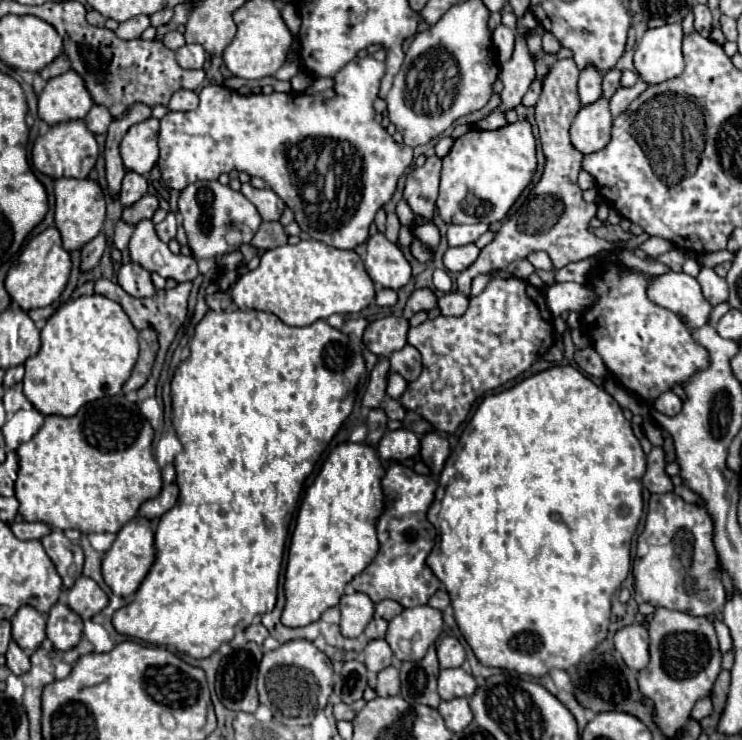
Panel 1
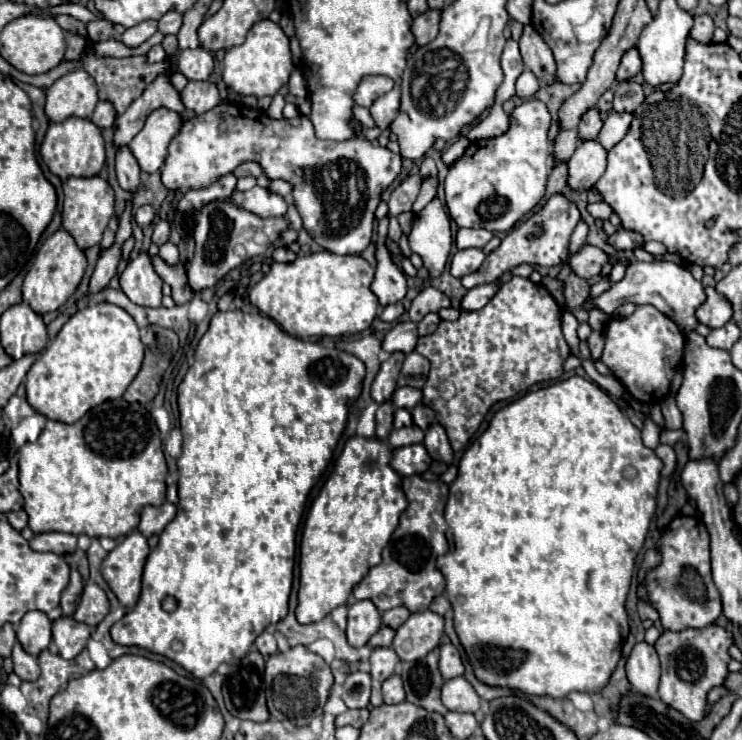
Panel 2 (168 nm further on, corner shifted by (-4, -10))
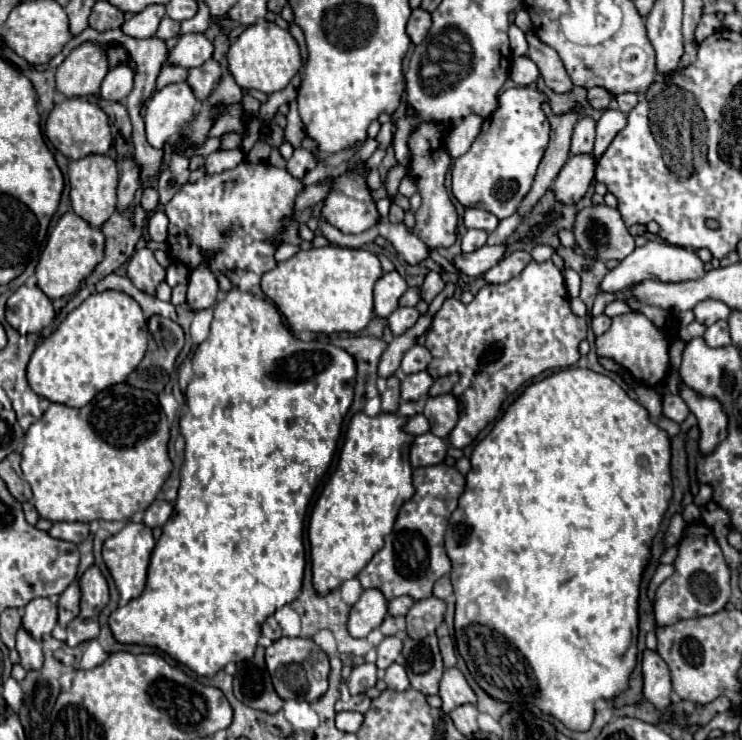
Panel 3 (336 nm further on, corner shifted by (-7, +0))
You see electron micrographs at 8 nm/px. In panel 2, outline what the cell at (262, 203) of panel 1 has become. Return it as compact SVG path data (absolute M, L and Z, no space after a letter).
M258 185L250 191L234 191L228 201L260 217L284 217L288 207L288 203L280 195L270 193L268 189Z

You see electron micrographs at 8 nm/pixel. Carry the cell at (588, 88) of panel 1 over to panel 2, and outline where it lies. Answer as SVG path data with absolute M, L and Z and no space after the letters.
M590 107L590 109L580 117L578 137L580 137L580 139L596 139L598 133L600 133L600 129L602 129L600 111L598 111L598 107Z

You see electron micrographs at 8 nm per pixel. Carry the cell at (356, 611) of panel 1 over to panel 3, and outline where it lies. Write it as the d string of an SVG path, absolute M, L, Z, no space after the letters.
M379 589L363 591L361 599L351 607L349 633L351 637L367 637L369 631L381 625L387 615L387 601Z

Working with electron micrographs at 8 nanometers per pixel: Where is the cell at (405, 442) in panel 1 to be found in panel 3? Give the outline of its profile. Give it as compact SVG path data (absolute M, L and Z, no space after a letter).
M433 433L417 435L411 445L411 465L413 467L429 467L439 465L447 457L447 445L441 437Z

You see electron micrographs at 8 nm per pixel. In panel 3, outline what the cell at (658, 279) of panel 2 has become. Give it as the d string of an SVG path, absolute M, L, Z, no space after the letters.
M647 241L641 247L635 247L633 253L629 253L615 269L611 269L605 279L601 281L601 289L615 293L621 291L625 287L631 287L643 279L657 279L663 283L679 283L679 281L691 281L691 279L699 279L703 277L703 261L699 259L699 255L691 249L683 249L683 247L675 247L663 241Z

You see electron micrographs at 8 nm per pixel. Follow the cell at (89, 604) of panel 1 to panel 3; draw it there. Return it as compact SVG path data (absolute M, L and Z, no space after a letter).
M91 565L79 577L79 589L81 589L81 613L79 613L79 617L97 619L101 609L109 603L109 587L107 587L107 581L101 575L97 565Z

